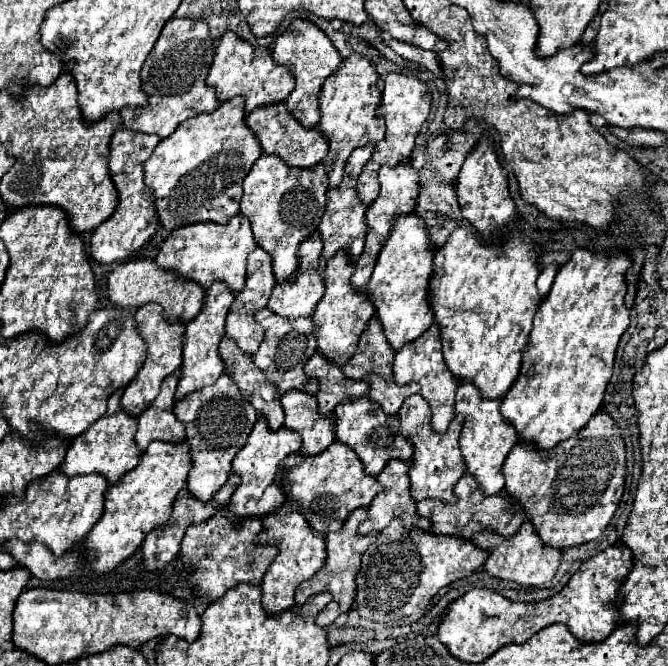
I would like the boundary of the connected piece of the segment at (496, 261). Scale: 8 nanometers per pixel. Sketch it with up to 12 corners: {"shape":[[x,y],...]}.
{"shape":[[456,227],[434,255],[444,361],[486,397],[520,373],[542,247]]}

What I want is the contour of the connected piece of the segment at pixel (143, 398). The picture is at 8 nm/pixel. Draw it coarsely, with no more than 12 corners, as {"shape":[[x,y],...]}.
{"shape":[[158,303],[136,311],[148,357],[122,395],[140,415],[182,365],[186,327]]}

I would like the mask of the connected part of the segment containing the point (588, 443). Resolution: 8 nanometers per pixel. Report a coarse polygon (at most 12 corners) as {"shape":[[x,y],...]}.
{"shape":[[600,409],[552,449],[520,441],[506,493],[556,549],[600,537],[626,447]]}

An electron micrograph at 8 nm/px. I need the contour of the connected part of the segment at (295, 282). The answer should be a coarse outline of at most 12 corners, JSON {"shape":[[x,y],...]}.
{"shape":[[322,235],[302,241],[294,275],[274,287],[270,311],[286,317],[312,313],[324,295],[316,271]]}

